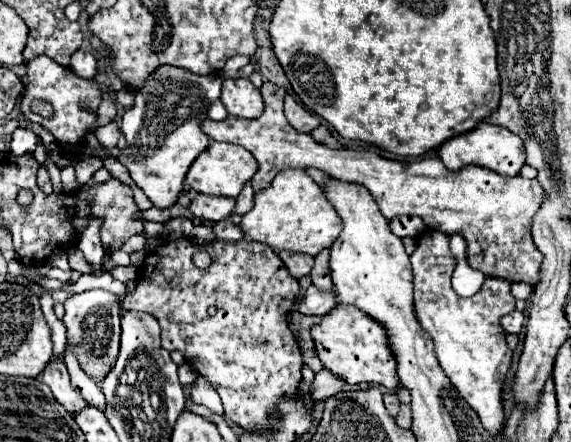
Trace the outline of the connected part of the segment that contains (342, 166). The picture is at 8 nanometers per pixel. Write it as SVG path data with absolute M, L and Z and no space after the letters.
M264 82L262 90L264 114L260 118L246 120L228 116L222 122L206 118L200 124L202 132L208 138L238 144L256 158L260 170L252 178L254 192L262 192L264 188L268 188L274 176L286 168L318 168L330 178L368 188L386 220L410 214L422 218L424 224L432 230L440 230L448 236L460 234L468 242L468 264L484 272L486 276L502 278L508 282L526 282L532 286L538 282L542 254L532 242L530 224L536 210L540 210L544 192L540 190L536 178L504 178L492 174L492 170L484 170L478 166L468 166L460 172L448 172L436 156L396 162L386 160L370 150L332 150L324 144L314 142L310 134L296 134L288 126L288 120L284 118L284 88L272 82Z

